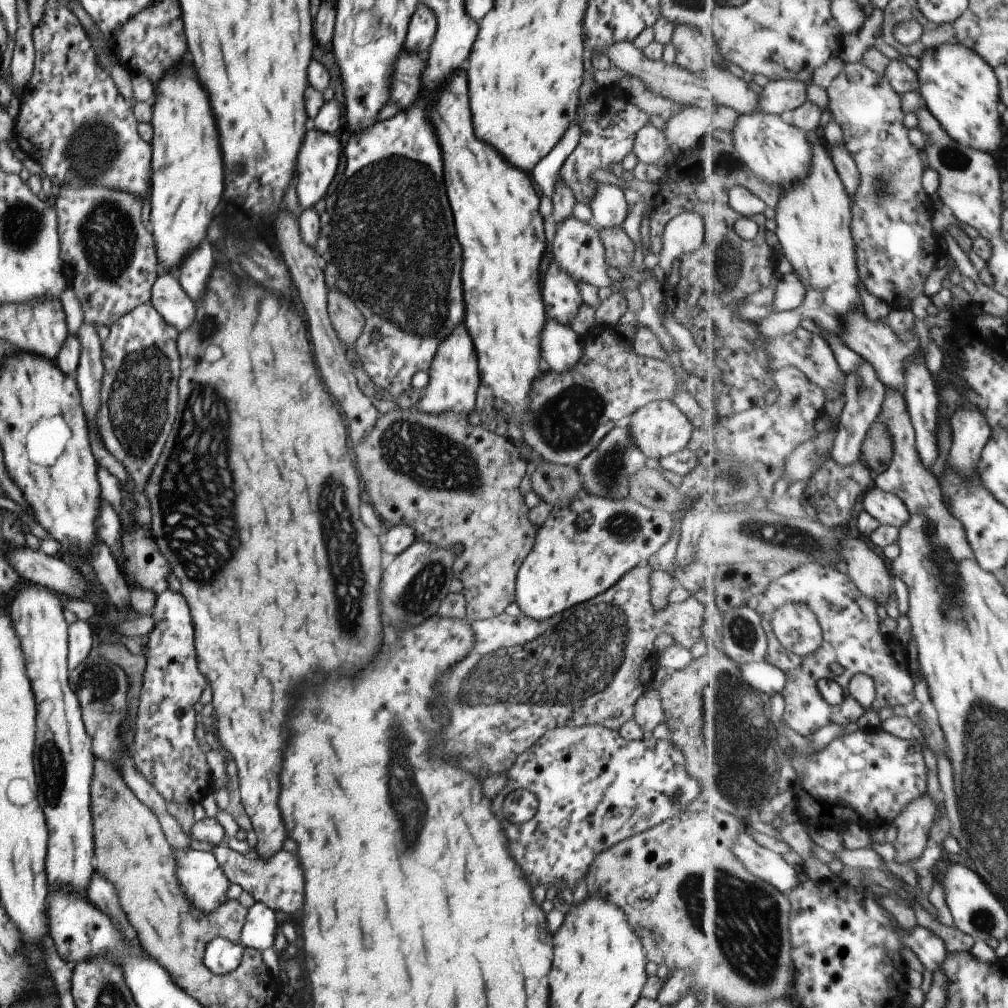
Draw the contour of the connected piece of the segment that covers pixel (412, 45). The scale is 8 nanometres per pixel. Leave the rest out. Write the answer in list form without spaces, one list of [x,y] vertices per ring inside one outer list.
[[[420,4],[414,12],[414,18],[408,24],[408,36],[406,36],[406,48],[410,52],[418,52],[422,56],[428,56],[428,48],[434,40],[437,31],[436,16],[432,16],[430,8],[426,4]]]

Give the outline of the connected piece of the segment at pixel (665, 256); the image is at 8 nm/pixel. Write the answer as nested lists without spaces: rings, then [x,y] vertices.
[[[682,211],[673,216],[665,224],[659,264],[653,269],[653,275],[662,283],[670,274],[673,260],[696,252],[704,239],[705,226],[696,211]]]

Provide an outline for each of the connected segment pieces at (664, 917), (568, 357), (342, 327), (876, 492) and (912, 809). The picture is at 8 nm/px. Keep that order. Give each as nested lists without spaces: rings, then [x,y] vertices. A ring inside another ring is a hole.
[[[703,801],[696,807],[682,811],[671,819],[665,820],[644,832],[635,834],[620,842],[614,843],[612,847],[599,852],[590,864],[589,871],[585,876],[587,881],[587,892],[590,895],[598,895],[619,906],[626,915],[627,921],[633,928],[634,934],[643,944],[647,960],[666,966],[670,971],[690,970],[694,972],[694,984],[692,989],[692,999],[690,1001],[707,1001],[708,999],[718,999],[726,1006],[736,1006],[736,1004],[766,1004],[774,999],[786,999],[794,994],[796,984],[796,964],[793,957],[793,940],[791,932],[791,915],[793,904],[788,894],[783,893],[771,882],[756,876],[738,858],[733,846],[740,833],[746,830],[748,819],[745,814],[728,807],[721,801]]]
[[[546,319],[542,329],[542,360],[556,372],[566,372],[579,363],[583,351],[583,338],[570,325]]]
[[[328,288],[327,311],[331,325],[345,350],[354,348],[361,337],[365,318],[358,307],[338,289]]]
[[[874,488],[865,498],[864,510],[880,520],[882,525],[894,525],[899,529],[912,519],[912,513],[901,496],[888,492],[883,488]]]
[[[926,794],[913,800],[913,803],[901,812],[896,820],[896,862],[910,865],[913,860],[924,854],[930,840],[930,832],[942,811],[942,803],[936,802],[932,796]]]

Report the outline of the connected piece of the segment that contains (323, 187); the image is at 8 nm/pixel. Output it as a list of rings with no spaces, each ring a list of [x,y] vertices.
[[[308,130],[298,152],[298,200],[302,208],[314,206],[325,196],[340,162],[342,146],[336,136]]]

